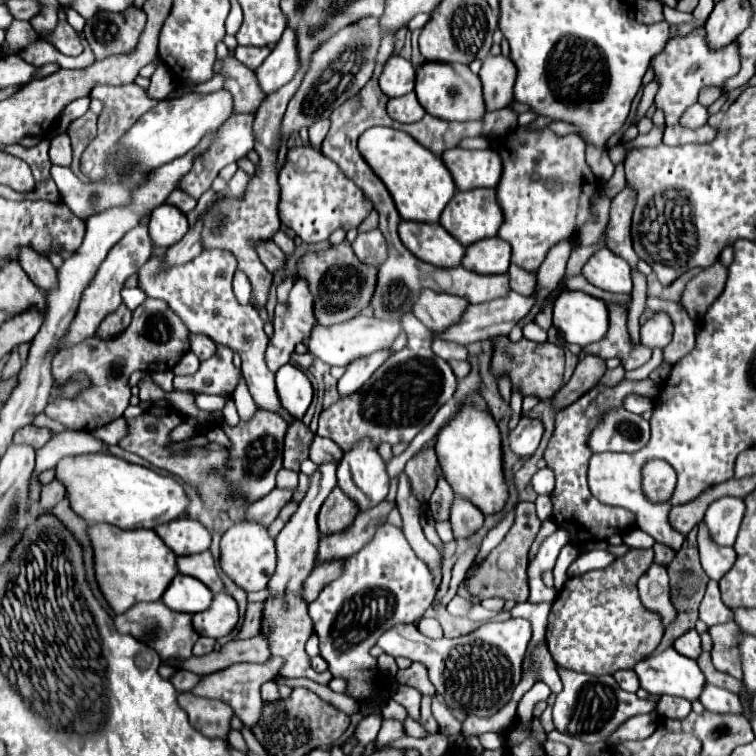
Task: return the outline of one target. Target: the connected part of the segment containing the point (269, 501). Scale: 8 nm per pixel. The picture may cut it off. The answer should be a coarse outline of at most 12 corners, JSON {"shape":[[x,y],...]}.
{"shape":[[276,487],[246,509],[246,519],[270,525],[292,489]]}

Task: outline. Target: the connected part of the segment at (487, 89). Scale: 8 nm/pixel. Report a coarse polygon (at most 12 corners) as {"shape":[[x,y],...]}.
{"shape":[[488,55],[480,79],[488,111],[508,107],[516,81],[510,57]]}

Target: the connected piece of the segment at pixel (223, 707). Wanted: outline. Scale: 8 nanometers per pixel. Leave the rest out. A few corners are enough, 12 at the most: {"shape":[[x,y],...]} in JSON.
{"shape":[[178,695],[192,727],[208,737],[224,737],[232,707]]}

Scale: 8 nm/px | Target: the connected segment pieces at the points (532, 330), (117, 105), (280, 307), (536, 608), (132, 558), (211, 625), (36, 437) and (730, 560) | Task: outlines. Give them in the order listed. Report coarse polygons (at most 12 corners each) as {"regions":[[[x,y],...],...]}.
{"regions":[[[534,321],[524,327],[524,337],[546,341],[548,333]],[[136,83],[98,85],[104,101],[98,135],[80,157],[80,171],[100,179],[108,151],[156,101]],[[296,279],[286,303],[276,305],[266,365],[278,371],[314,327],[312,295]],[[516,603],[512,617],[532,623],[532,641],[522,664],[528,667],[532,647],[546,633],[552,603]],[[98,523],[98,585],[116,615],[178,575],[156,531]],[[228,593],[214,595],[208,611],[192,615],[198,635],[220,639],[238,623]],[[26,425],[14,433],[14,443],[40,449],[50,431]],[[700,523],[700,561],[710,579],[720,581],[734,565],[732,547],[716,547]]]}

